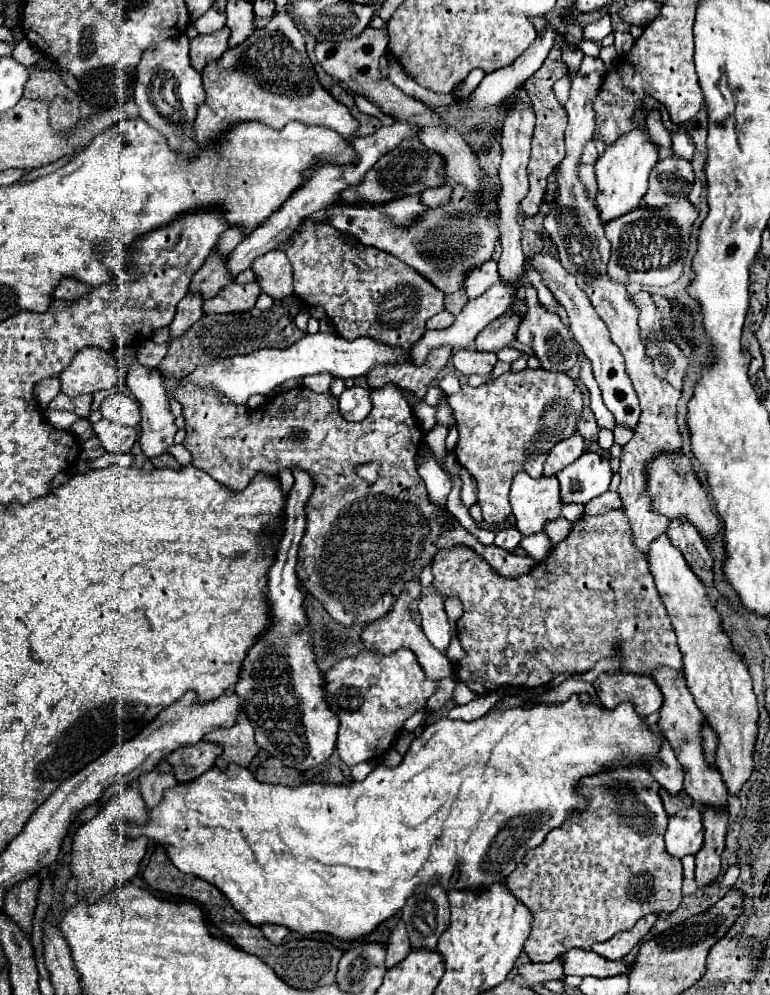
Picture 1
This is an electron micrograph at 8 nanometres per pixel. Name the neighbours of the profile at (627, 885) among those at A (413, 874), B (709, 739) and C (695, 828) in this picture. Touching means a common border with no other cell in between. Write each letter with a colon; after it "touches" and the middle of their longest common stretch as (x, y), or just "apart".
A: touches (567, 814)
B: apart
C: touches (665, 844)

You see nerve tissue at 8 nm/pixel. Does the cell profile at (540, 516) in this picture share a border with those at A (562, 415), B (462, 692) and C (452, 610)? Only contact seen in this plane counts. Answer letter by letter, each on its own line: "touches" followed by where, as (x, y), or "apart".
A: touches (511, 484)
B: apart
C: apart

